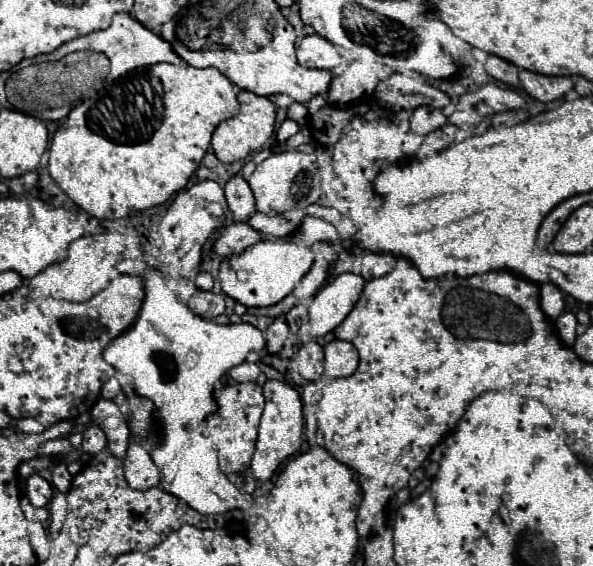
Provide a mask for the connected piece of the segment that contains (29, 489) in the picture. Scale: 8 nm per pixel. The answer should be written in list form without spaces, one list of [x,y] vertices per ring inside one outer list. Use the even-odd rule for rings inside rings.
[[[34,472],[34,474],[28,476],[28,480],[26,480],[26,498],[34,506],[48,506],[52,496],[54,496],[52,486],[40,474]]]

